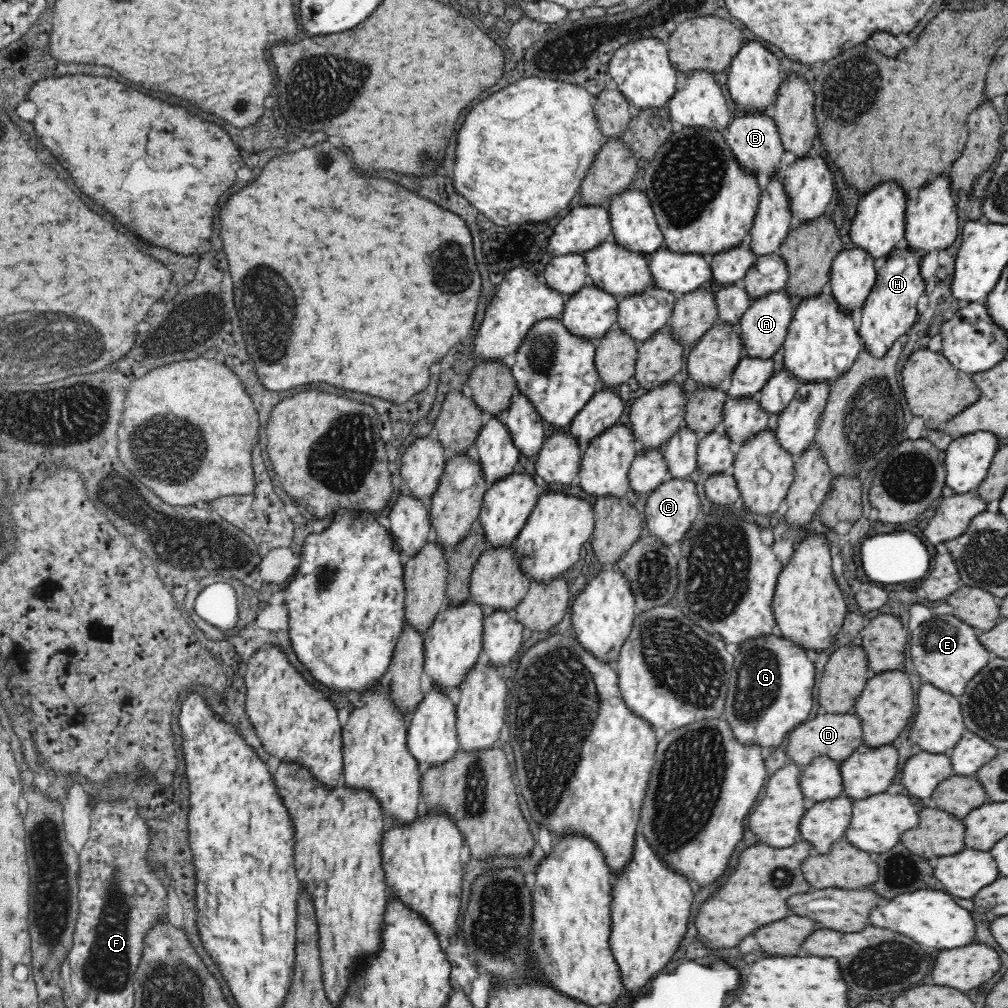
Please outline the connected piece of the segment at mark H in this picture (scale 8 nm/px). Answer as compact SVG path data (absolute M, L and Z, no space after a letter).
M896 249L878 267L874 288L861 308L860 328L857 330L865 350L876 359L886 355L900 336L908 334L916 323L919 316L916 313L916 304L926 285L920 275L920 259L920 256L912 253L910 249L904 251Z

